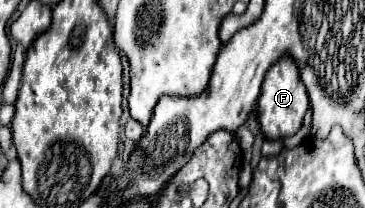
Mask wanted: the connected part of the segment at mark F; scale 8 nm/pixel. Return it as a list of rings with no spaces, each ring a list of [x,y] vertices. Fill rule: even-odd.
[[[285,55],[275,65],[271,65],[271,69],[267,71],[265,81],[263,81],[263,91],[257,101],[257,119],[261,119],[259,121],[261,131],[265,133],[267,139],[291,137],[299,131],[307,109],[309,109],[309,97],[307,97],[305,85],[299,79],[299,69],[297,69],[295,61],[289,55]]]

